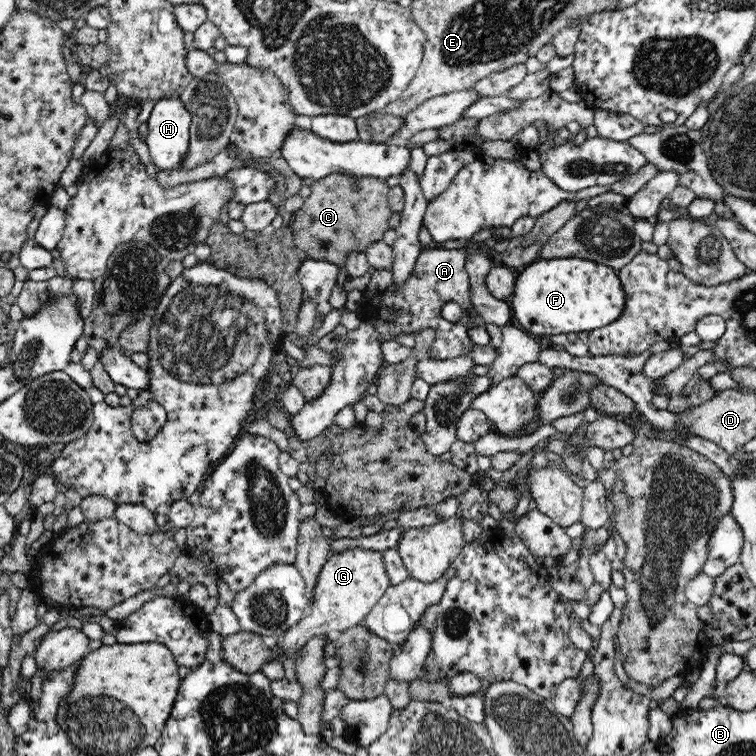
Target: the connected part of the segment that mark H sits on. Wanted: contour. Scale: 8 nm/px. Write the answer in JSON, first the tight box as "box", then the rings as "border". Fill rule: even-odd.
{"box":[145,98,191,170],"border":[[[179,98],[155,101],[147,120],[148,135],[145,143],[151,162],[164,170],[180,169],[188,150],[191,114]]]}

